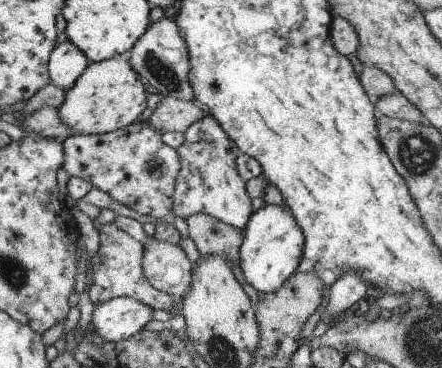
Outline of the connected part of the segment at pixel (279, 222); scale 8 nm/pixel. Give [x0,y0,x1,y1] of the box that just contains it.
[238,205,303,294]

